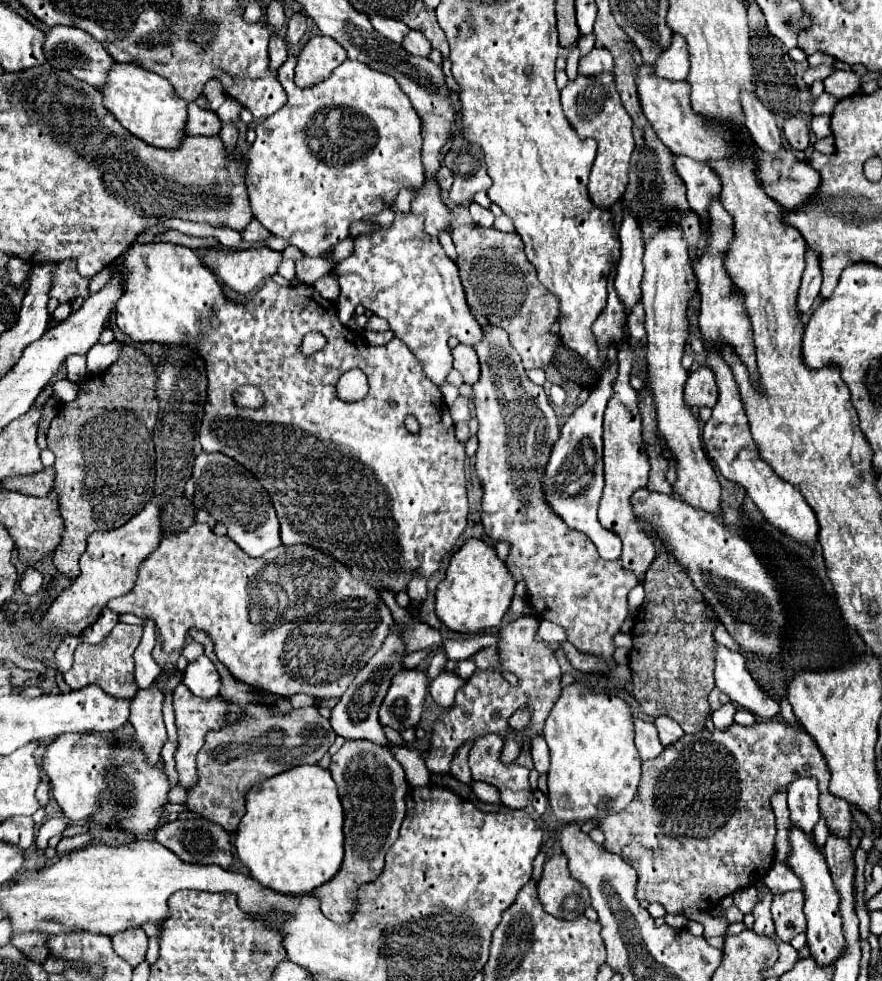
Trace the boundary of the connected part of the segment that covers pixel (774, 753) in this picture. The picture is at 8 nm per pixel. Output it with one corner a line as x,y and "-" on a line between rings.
758,721
754,723
752,727
742,727
742,725
732,725
728,727
726,731
718,731
714,729
708,731
700,731
700,733
694,733
694,735
684,735
680,741
668,745
664,749
664,753
656,759
650,759
650,761
644,761
642,763
642,781
640,781
640,789
638,789
638,795
634,797
634,801
628,805
628,809
624,809
622,813
616,813
612,817
606,817
602,819
600,823
600,829
604,831
606,835
606,841
604,841
604,849
608,849
610,853
616,853
620,855
624,861
628,861
636,873
638,873
638,885
636,885
636,899
642,901
646,899
648,903
660,903
664,905
664,909
668,913
678,913
680,909
688,909
688,907
696,907
696,909
702,909
702,911
712,911
718,907
718,903
726,897
726,895
732,895
734,891
742,889
742,887
748,887
748,885
754,885
758,881
764,879
764,867
766,871
770,869
772,861
774,861
774,841
776,841
776,819
774,819
774,811
772,811
772,805
770,805
770,797
780,791
780,789
788,789
788,785
796,779
796,777
814,777
818,779
818,787
820,787
820,817
826,819
826,825
828,825
828,831
832,835
838,835
838,837
850,837
852,833
852,813
850,813
850,805
838,797
832,797
828,793
828,767
826,767
826,761
820,753
820,749
816,747
816,743
812,741
812,737
798,725
790,725
786,721

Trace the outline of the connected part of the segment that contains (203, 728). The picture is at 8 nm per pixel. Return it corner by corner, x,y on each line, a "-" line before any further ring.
178,685
176,691
174,691
174,713
176,713
176,727
178,727
178,749
174,753
176,773
178,773
180,787
190,789
198,781
196,755
198,755
200,747
204,745
204,737
206,737
208,729
214,731
214,729
222,729
224,725
228,725
228,721
226,721
226,701
220,695
204,701
204,699
194,697
184,685

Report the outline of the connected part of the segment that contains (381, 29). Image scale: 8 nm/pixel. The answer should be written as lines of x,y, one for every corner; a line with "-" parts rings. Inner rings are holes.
374,15
374,17
370,17
370,21
372,21
372,25
374,25
374,29
378,31
378,33
382,33
386,39
390,39
390,41
394,41
394,43
402,43
402,39
406,37
406,33
408,33
408,27
402,23
402,21
394,21
394,19
386,19
386,17
380,17
380,15

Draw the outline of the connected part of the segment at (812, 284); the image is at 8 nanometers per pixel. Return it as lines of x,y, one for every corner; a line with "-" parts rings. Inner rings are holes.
806,249
806,271
802,275
802,285
800,285
798,299
796,299
798,313
806,313
812,307
814,299
820,293
820,285
822,285
820,263
818,263
816,255
812,253
812,249

